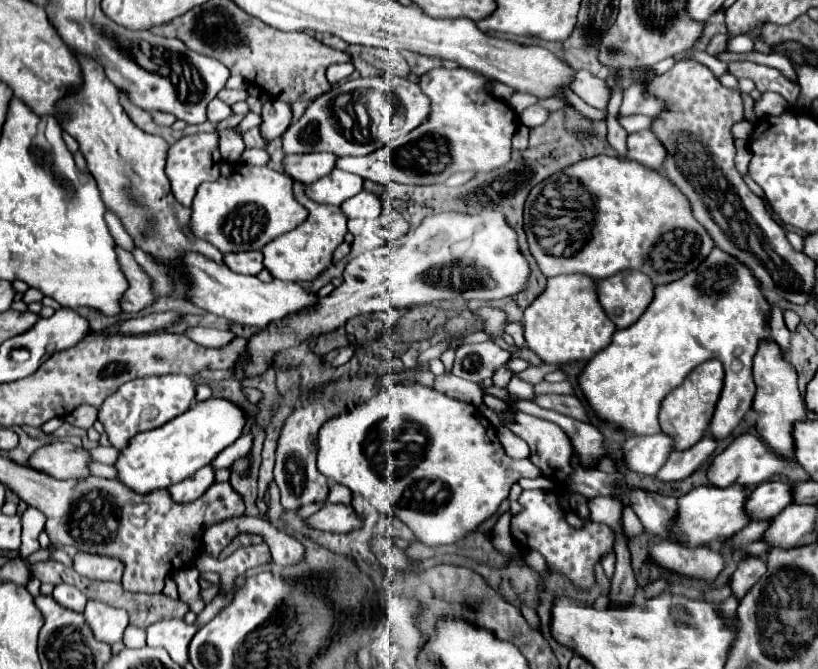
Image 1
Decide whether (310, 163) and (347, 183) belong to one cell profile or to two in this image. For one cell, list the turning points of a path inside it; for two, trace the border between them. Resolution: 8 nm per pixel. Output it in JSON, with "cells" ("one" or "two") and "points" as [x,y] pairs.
{"cells":"two","points":[[306,185],[317,182],[318,180],[320,180],[320,178],[327,176],[330,172],[332,172],[333,169],[335,169]]}

